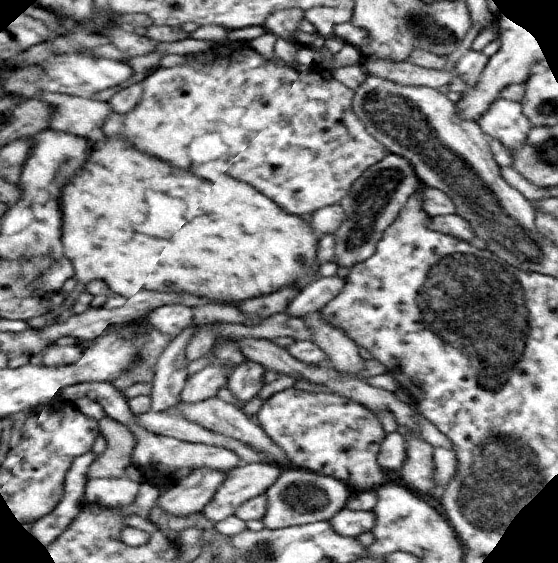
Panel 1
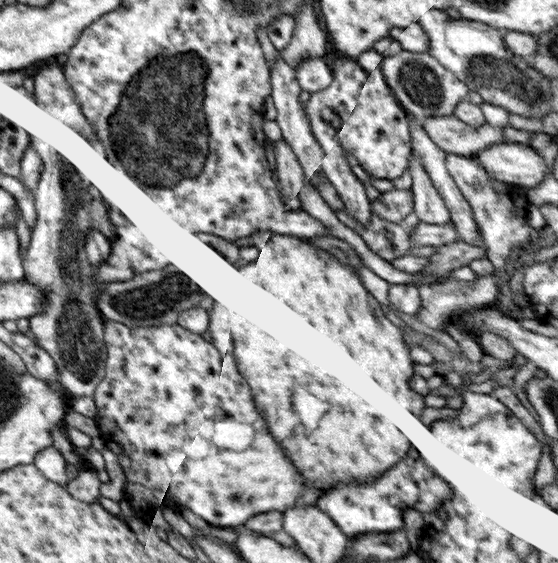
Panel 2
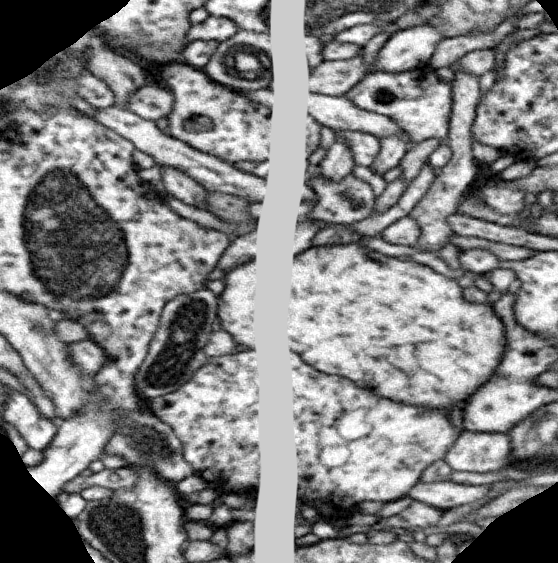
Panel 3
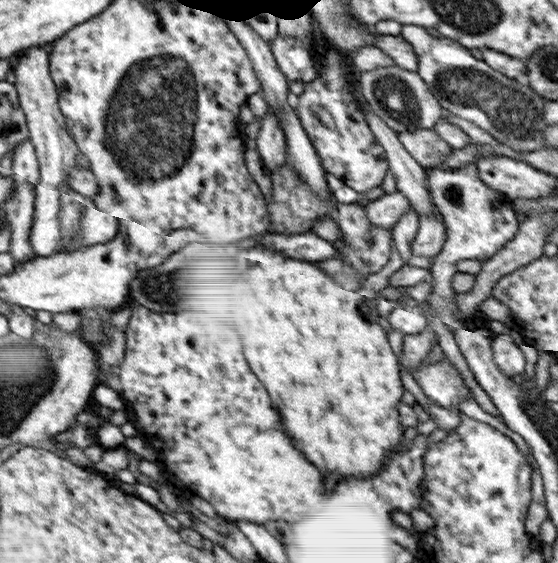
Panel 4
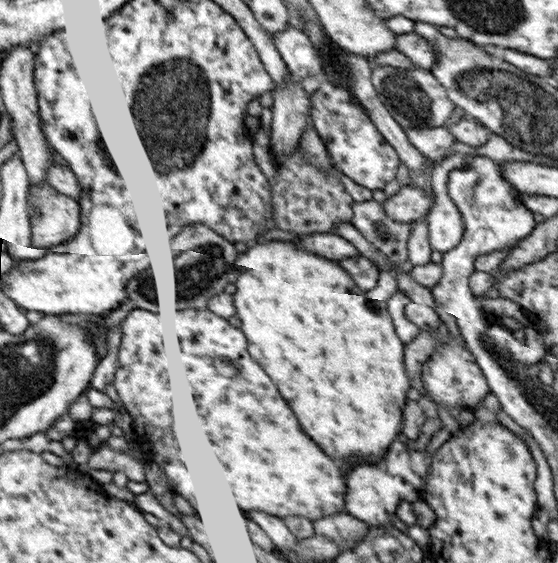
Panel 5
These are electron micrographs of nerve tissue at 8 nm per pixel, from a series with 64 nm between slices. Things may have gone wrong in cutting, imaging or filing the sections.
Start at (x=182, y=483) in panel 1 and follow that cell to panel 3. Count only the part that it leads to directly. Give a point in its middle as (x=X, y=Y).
(x=409, y=48)

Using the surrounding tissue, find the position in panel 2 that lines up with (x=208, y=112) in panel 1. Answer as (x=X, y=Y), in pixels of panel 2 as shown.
(x=208, y=462)

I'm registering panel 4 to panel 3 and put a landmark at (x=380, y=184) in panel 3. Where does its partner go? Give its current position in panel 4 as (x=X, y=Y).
(x=397, y=263)

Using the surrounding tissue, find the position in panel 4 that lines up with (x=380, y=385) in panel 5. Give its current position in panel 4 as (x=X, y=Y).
(x=369, y=390)

